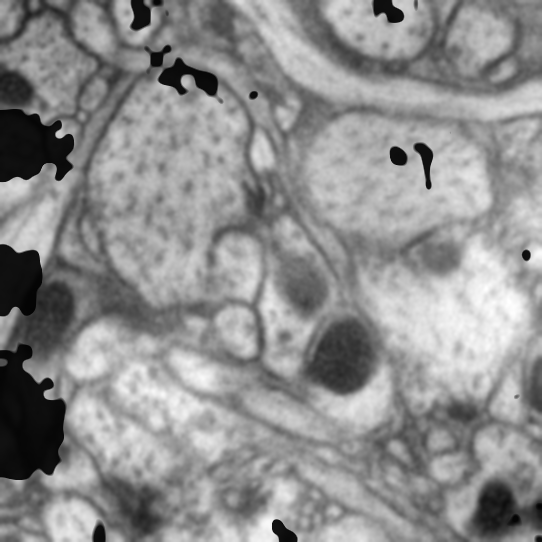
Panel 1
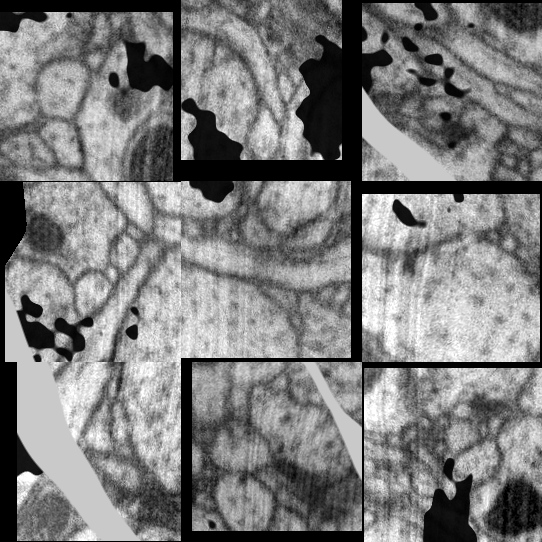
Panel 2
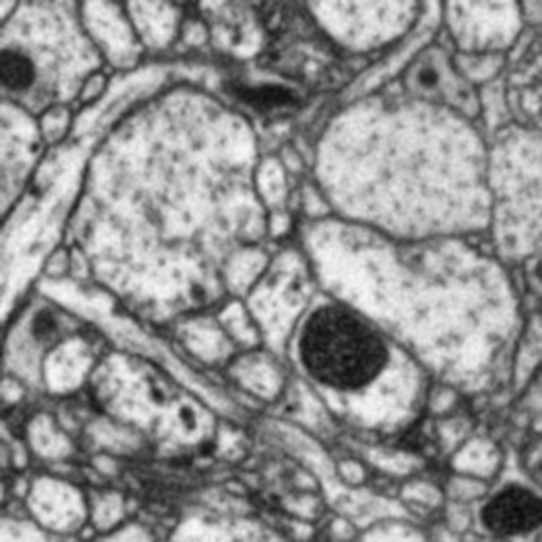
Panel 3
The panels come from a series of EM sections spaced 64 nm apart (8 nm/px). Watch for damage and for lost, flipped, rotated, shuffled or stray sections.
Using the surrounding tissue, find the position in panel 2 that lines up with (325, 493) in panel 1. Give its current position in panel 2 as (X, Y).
(527, 137)

